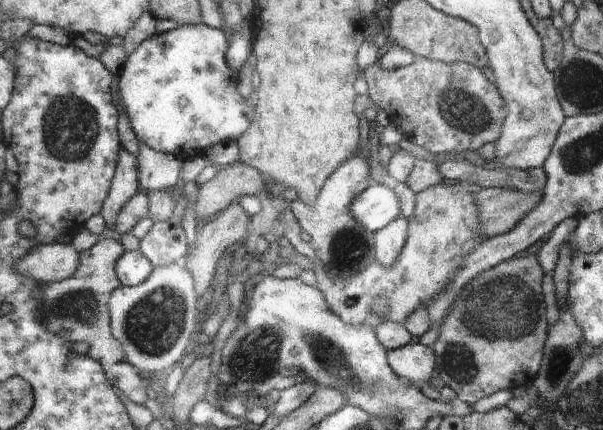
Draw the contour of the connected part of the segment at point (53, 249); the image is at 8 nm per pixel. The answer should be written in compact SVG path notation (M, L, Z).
M39 243L37 247L30 252L30 255L19 263L18 268L25 276L33 277L38 282L42 282L42 284L66 281L72 279L81 268L81 252L78 251L72 243Z

